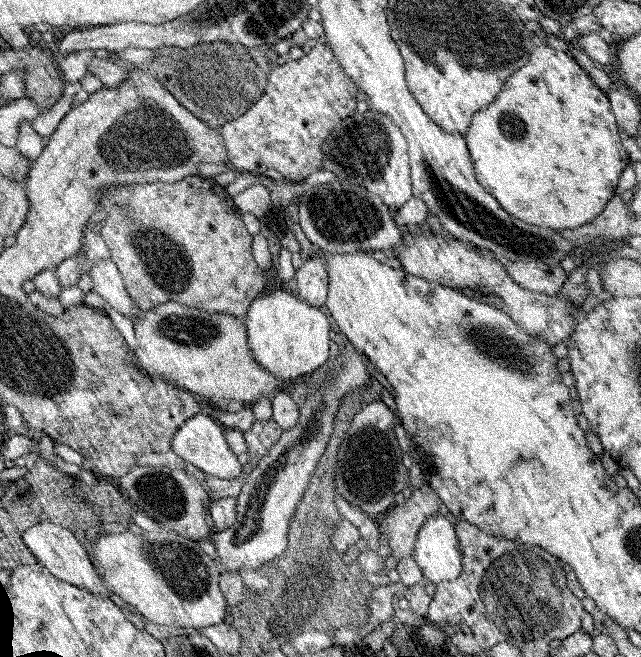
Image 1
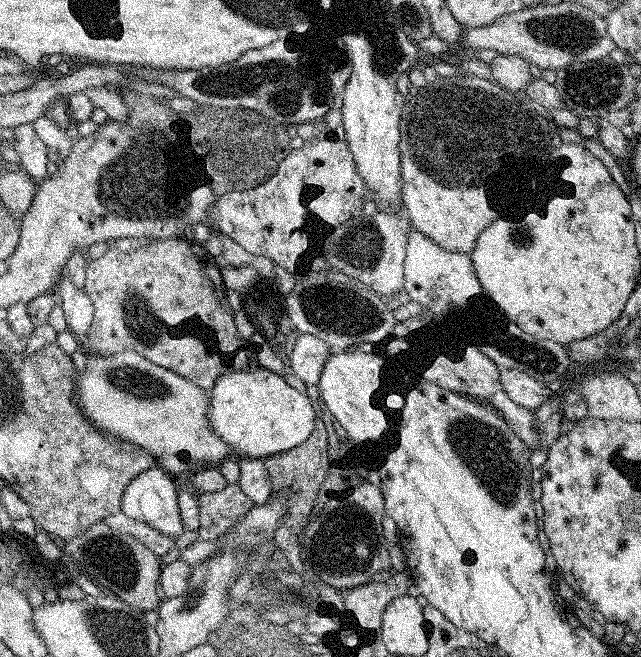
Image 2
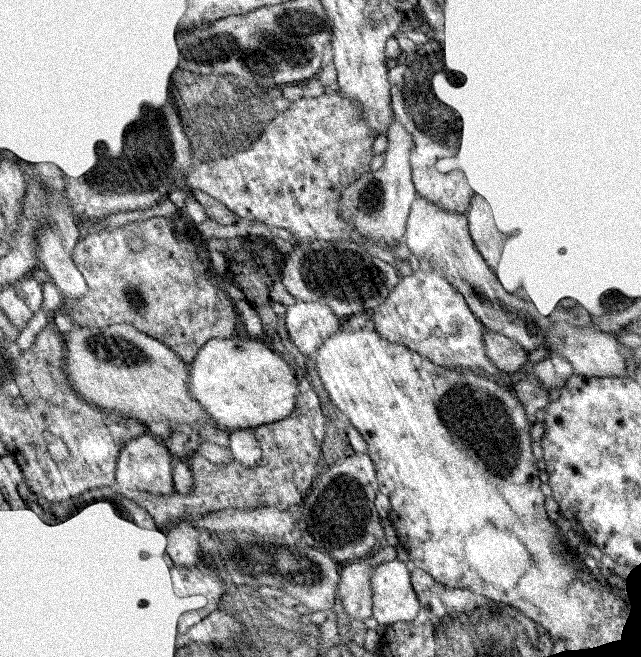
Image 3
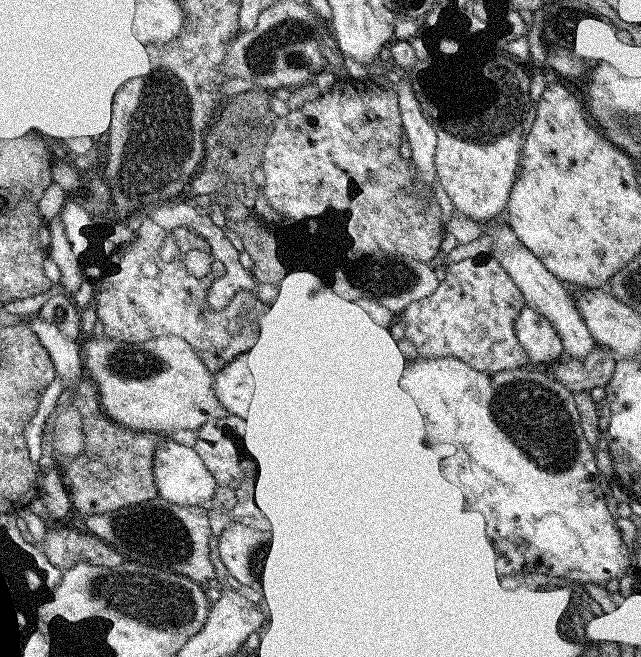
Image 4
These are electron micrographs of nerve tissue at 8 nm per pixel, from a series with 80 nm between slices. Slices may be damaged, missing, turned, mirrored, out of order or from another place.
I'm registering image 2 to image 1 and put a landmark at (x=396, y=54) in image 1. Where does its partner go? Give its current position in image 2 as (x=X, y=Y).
(x=400, y=163)

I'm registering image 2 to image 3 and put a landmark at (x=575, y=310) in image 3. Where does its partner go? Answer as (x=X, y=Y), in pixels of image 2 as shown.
(x=594, y=350)

